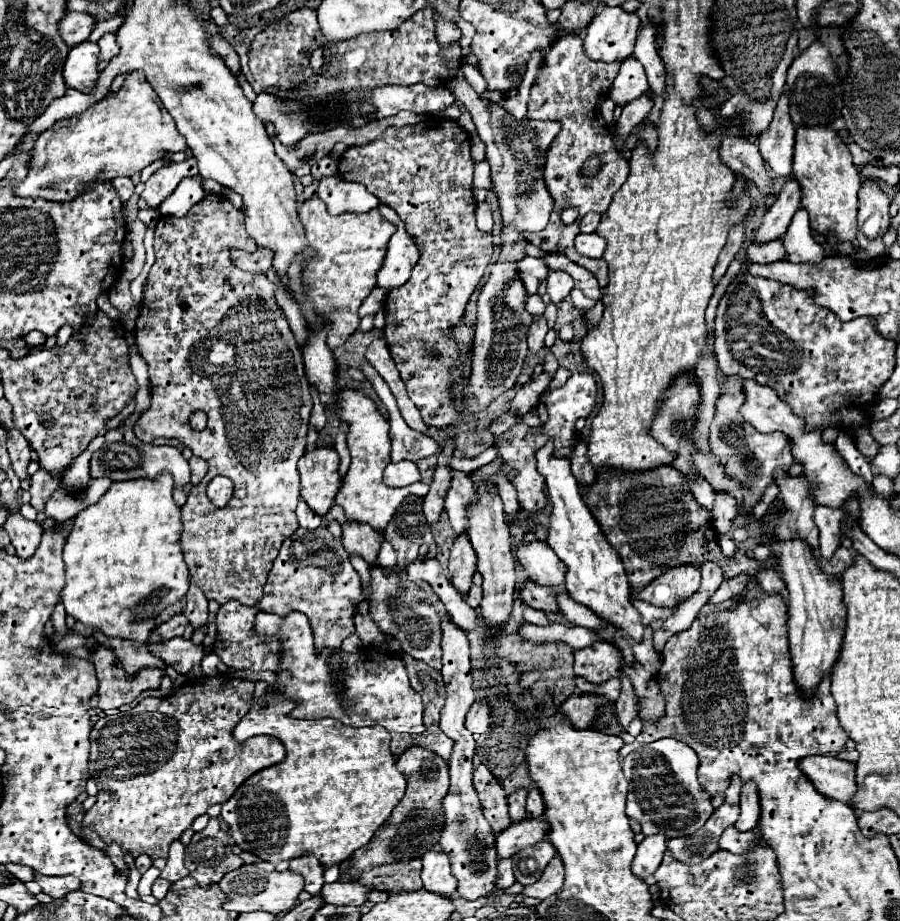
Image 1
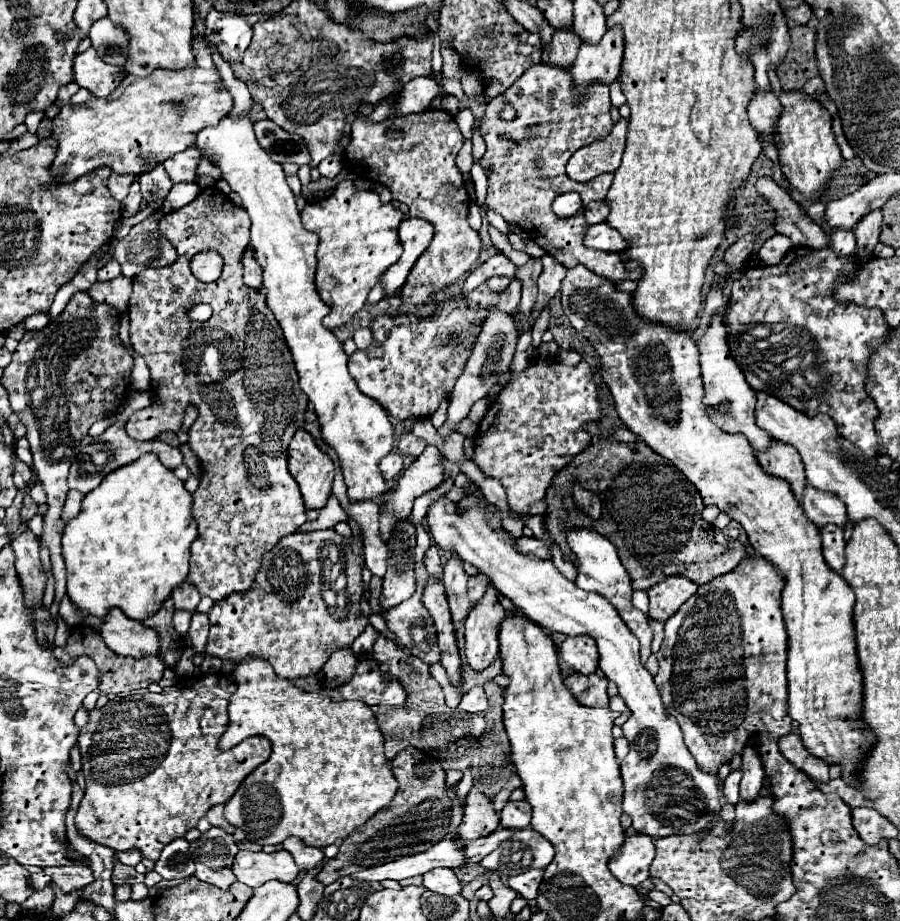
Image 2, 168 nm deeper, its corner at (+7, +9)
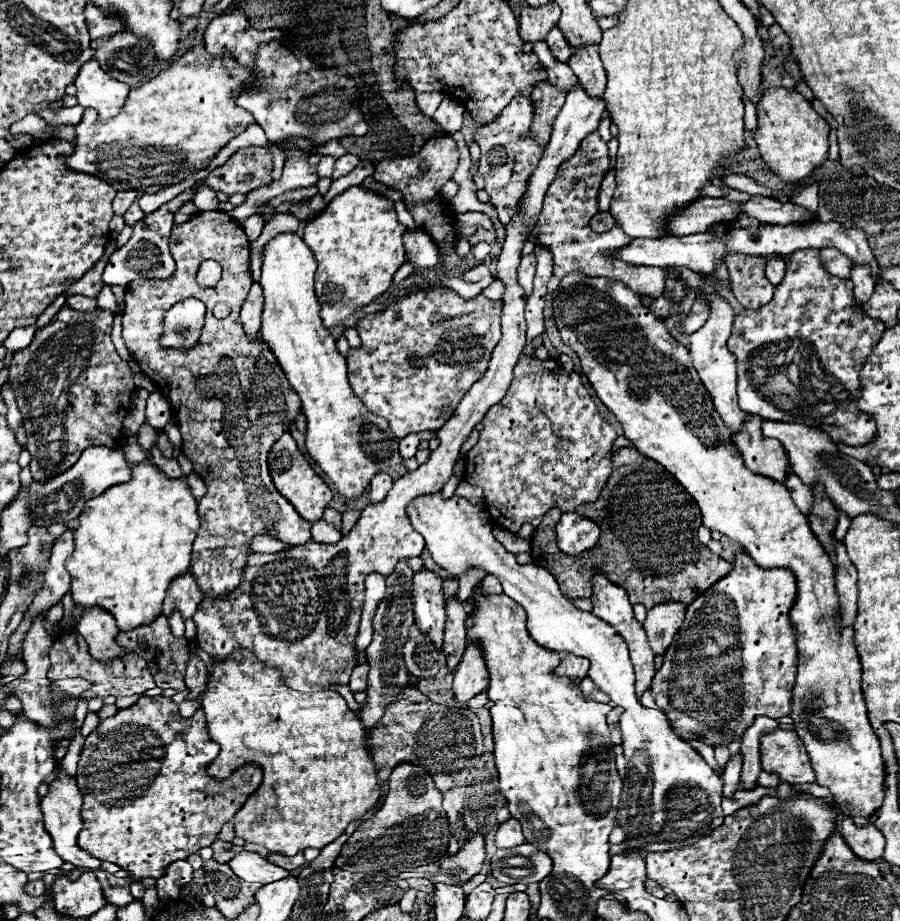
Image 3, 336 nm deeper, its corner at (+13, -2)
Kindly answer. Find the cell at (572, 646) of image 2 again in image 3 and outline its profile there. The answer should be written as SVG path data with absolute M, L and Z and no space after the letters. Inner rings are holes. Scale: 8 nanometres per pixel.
M571 653L565 655L561 665L555 669L557 675L565 675L571 679L583 679L583 677L587 677L587 671L589 671L589 661L583 657L571 655Z

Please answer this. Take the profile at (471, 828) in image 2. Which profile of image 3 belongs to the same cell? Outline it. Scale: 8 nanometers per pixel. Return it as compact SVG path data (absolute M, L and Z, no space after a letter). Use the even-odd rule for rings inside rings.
M475 835L471 837L467 843L461 845L459 853L457 855L447 855L441 863L443 869L451 871L451 869L459 869L461 875L457 875L455 883L463 885L467 883L473 875L477 875L481 871L481 865L483 865L483 859L485 859L485 841L483 841L483 835Z

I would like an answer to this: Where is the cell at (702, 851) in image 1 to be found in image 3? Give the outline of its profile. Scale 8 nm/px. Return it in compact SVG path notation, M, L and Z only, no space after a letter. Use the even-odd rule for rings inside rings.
M735 753L729 757L725 771L723 771L723 795L731 797L739 789L739 777L741 777L741 753Z

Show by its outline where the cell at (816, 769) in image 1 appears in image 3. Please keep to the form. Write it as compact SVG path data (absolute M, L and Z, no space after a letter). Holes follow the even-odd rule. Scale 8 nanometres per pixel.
M775 729L761 735L761 767L767 773L777 773L781 781L797 785L797 783L813 783L815 773L811 767L811 759L801 743L801 739L795 735L795 731L787 729Z

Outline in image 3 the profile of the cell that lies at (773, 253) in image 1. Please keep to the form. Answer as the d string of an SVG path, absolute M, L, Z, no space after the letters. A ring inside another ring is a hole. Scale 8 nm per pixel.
M781 257L769 259L769 263L767 263L767 279L773 285L779 285L783 281L783 275L785 275L785 261Z

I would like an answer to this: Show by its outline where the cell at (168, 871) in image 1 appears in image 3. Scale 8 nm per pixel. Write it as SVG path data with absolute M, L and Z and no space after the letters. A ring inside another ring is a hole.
M175 861L167 867L167 875L157 879L157 895L161 901L175 901L181 889L193 879L193 867L189 861Z

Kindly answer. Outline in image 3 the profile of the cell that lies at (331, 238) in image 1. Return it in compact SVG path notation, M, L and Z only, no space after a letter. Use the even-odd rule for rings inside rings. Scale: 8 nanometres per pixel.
M351 187L335 197L321 215L305 227L303 241L317 259L315 293L321 303L325 327L345 321L351 313L383 295L397 269L405 263L403 233L405 225L397 221L393 201L365 187Z

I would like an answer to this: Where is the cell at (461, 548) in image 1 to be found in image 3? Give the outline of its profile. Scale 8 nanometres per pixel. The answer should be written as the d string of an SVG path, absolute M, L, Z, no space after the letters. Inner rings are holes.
M455 597L447 599L447 623L445 623L445 639L443 639L443 653L447 659L449 671L455 671L457 665L461 663L463 651L467 647L467 637L465 637L465 611L461 601Z

